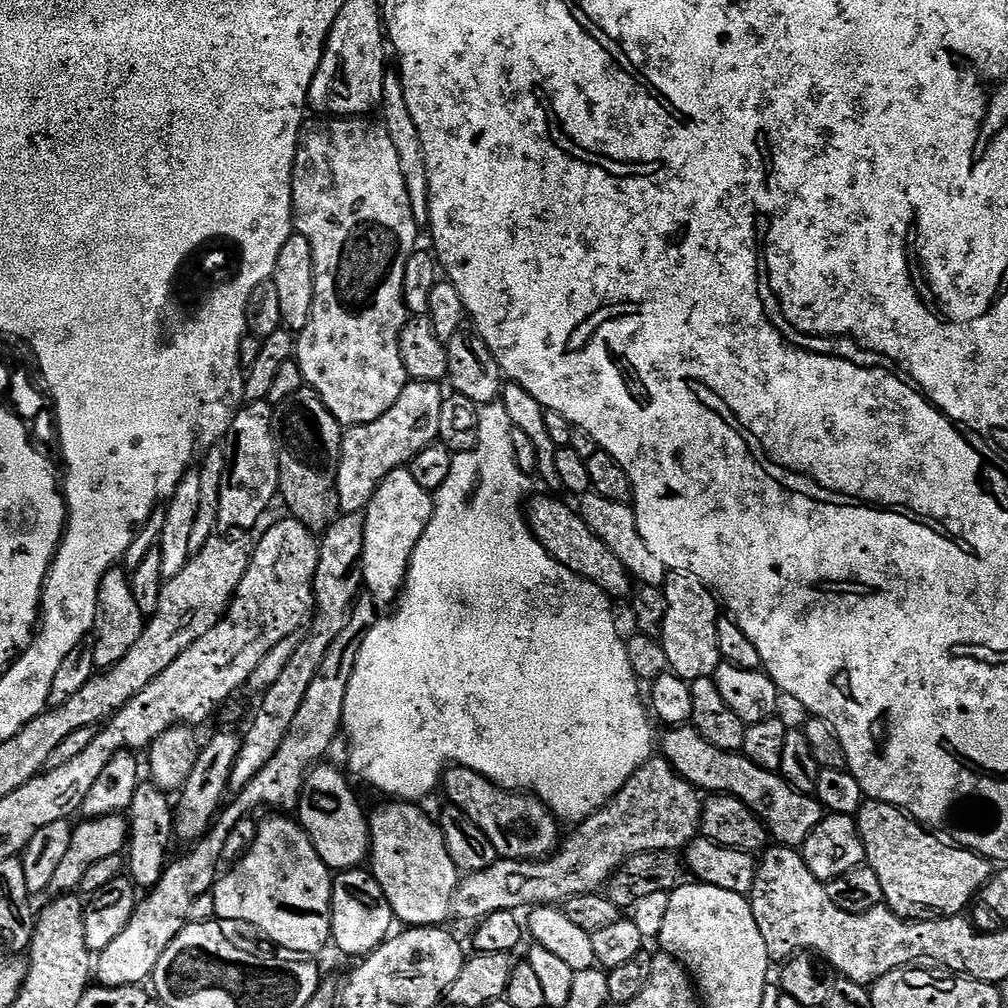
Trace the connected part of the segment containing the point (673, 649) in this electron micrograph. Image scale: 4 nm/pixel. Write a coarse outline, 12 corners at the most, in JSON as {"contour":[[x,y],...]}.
{"contour":[[669,571],[662,643],[689,682],[722,663],[708,585]]}

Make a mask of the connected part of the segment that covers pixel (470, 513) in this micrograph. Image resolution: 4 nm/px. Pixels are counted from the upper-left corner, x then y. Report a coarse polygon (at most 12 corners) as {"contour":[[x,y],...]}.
{"contour":[[479,405],[346,686],[348,764],[595,814],[653,759],[613,601]]}

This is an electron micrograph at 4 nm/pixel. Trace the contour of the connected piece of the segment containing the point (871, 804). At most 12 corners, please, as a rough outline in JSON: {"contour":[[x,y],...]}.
{"contour":[[892,804],[854,819],[884,904],[961,915],[993,861]]}

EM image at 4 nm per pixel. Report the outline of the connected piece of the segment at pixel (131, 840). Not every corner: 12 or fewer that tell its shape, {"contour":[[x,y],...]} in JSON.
{"contour":[[142,782],[129,806],[126,872],[151,890],[170,863],[174,804]]}

